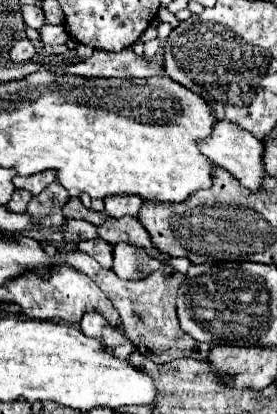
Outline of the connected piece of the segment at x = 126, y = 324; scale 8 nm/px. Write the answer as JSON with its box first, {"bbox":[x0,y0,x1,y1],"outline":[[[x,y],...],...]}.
{"bbox":[60,246,210,364],"outline":[[[60,246],[60,252],[62,256],[66,256],[64,258],[66,264],[90,276],[98,284],[98,288],[108,296],[108,300],[120,312],[122,332],[134,342],[140,354],[144,354],[156,364],[168,364],[176,358],[196,358],[196,360],[208,358],[210,344],[196,342],[192,336],[184,334],[184,330],[180,330],[180,322],[176,316],[176,292],[180,284],[184,282],[186,274],[180,274],[174,268],[170,268],[170,264],[164,264],[160,270],[152,272],[148,278],[132,282],[132,280],[118,278],[112,270],[102,268],[96,260],[92,260],[88,254],[80,252],[78,248],[66,250],[66,246]]]}

